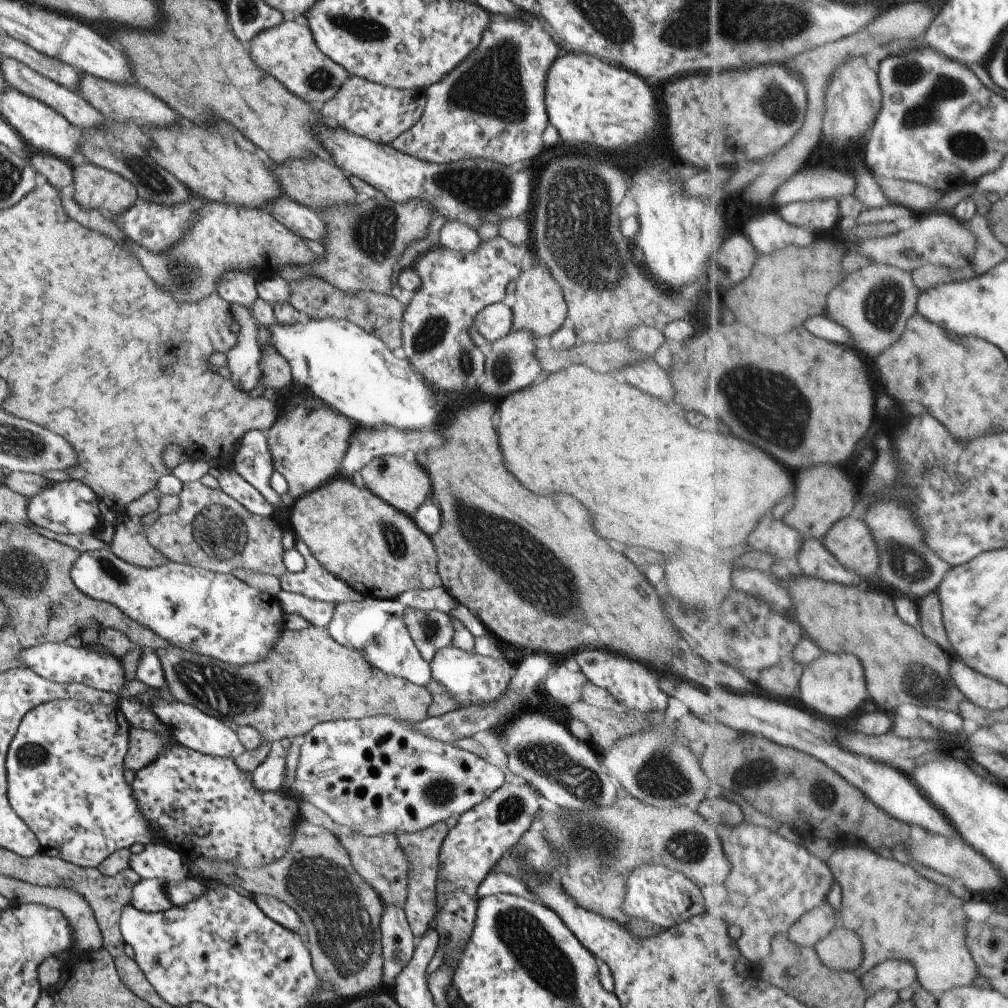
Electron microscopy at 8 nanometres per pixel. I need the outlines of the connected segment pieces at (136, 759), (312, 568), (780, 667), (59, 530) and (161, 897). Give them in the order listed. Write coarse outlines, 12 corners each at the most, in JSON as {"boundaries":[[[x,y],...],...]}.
{"boundaries":[[[130,727],[123,770],[135,772],[165,750],[165,736]],[[297,537],[301,574],[278,578],[280,590],[323,602],[363,602],[364,596],[331,576]],[[786,657],[758,684],[775,698],[800,698],[804,665]],[[79,480],[51,481],[27,496],[31,524],[55,534],[85,536]],[[141,879],[131,888],[131,906],[158,913],[173,904],[167,880]]]}

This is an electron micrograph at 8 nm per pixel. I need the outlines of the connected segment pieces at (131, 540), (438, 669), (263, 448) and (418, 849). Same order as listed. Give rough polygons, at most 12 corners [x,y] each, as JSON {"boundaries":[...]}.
{"boundaries":[[[136,517],[114,526],[109,550],[137,568],[167,564]],[[439,648],[430,678],[458,708],[483,706],[507,694],[513,666]],[[263,428],[244,432],[231,468],[285,514],[269,488],[274,470]],[[444,822],[396,836],[409,870],[401,907],[412,938],[435,915]]]}

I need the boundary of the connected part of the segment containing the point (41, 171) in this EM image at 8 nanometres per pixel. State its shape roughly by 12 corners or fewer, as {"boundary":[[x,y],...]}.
{"boundary":[[37,152],[30,165],[38,179],[56,190],[72,183],[72,167]]}

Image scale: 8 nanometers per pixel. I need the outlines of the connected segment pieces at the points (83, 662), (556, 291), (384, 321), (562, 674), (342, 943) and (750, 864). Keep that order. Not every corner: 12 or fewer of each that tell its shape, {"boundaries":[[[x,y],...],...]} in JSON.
{"boundaries":[[[45,643],[19,662],[45,680],[127,694],[119,657]],[[538,261],[520,271],[513,330],[545,340],[567,309],[559,284]],[[317,276],[287,282],[311,320],[341,318],[401,346],[404,306],[389,294],[345,294]],[[559,663],[544,678],[547,696],[569,706],[579,700],[583,673]],[[304,818],[287,852],[246,871],[197,860],[305,927],[321,986],[383,988],[383,902],[329,830]],[[719,822],[733,862],[721,908],[766,966],[775,934],[821,906],[836,875],[775,830]]]}

